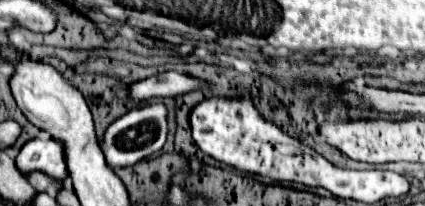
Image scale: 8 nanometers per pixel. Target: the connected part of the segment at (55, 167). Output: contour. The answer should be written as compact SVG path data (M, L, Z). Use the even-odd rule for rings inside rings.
M56 138L30 140L16 156L16 166L26 174L40 170L56 180L64 180L68 176L68 166L64 164L64 142Z

